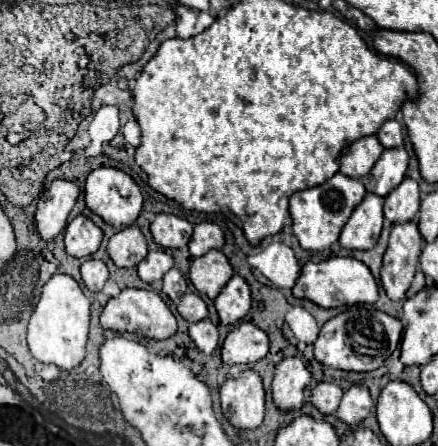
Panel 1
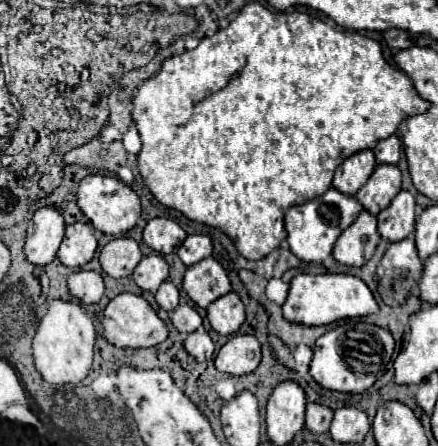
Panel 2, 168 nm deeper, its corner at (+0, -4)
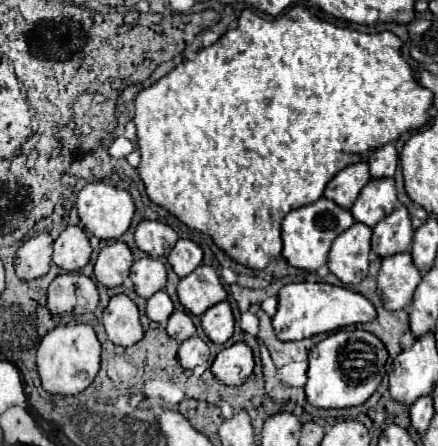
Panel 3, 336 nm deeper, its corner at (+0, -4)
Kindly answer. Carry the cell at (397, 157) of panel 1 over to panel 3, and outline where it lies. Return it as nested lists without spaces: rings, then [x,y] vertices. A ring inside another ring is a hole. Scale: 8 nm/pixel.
[[[372,178],[360,192],[358,200],[352,206],[354,220],[374,226],[384,216],[388,216],[396,208],[396,186],[394,178]]]

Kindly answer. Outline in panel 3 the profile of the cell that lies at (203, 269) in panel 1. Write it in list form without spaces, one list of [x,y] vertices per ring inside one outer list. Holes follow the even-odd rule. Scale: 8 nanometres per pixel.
[[[200,264],[192,274],[178,284],[180,304],[196,316],[202,316],[210,306],[226,300],[226,290],[212,266]]]

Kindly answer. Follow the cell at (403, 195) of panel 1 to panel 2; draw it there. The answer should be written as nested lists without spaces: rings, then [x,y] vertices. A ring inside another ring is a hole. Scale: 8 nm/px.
[[[406,190],[398,192],[392,204],[376,216],[380,236],[388,242],[398,242],[408,238],[414,232],[414,218],[416,218],[414,210],[416,202],[412,194]]]

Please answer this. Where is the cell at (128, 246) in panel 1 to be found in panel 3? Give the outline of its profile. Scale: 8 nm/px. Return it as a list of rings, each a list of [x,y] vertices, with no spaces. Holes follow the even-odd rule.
[[[112,242],[100,250],[96,266],[94,266],[94,274],[100,284],[112,288],[124,282],[124,278],[130,274],[132,262],[134,262],[134,256],[128,244]]]

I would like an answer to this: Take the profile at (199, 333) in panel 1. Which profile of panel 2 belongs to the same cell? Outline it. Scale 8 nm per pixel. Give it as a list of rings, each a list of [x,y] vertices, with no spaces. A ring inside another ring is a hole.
[[[198,328],[196,332],[188,334],[186,342],[184,342],[184,348],[186,352],[198,360],[198,362],[204,362],[204,360],[210,360],[212,354],[214,354],[214,342],[210,340],[210,336],[204,332],[204,328]]]

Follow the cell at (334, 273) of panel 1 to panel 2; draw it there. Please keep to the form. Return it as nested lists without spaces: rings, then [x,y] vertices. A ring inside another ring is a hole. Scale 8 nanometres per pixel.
[[[298,274],[292,278],[288,298],[282,304],[284,318],[288,322],[296,322],[304,326],[322,326],[344,318],[370,316],[376,312],[378,312],[378,304],[370,288],[360,278],[348,274],[318,274],[318,276]]]

